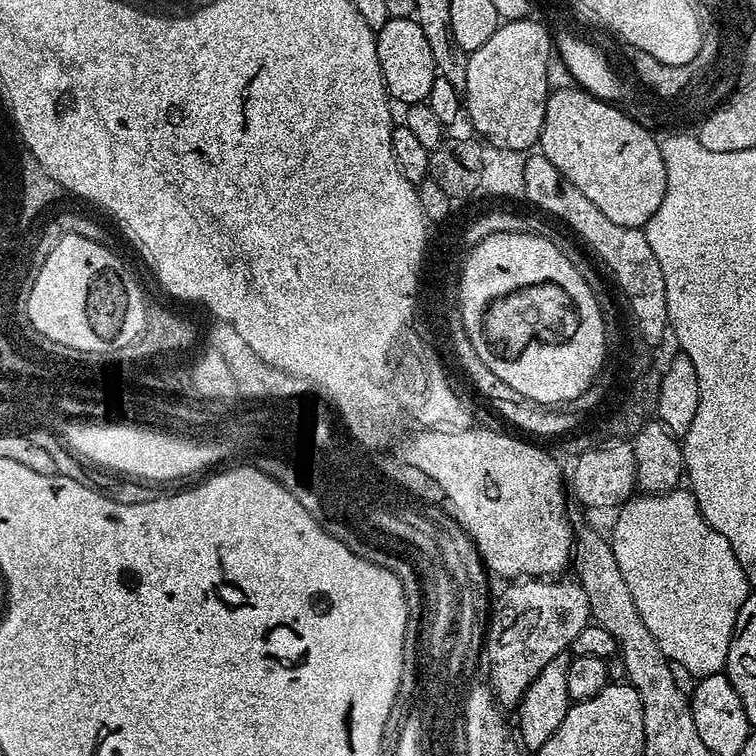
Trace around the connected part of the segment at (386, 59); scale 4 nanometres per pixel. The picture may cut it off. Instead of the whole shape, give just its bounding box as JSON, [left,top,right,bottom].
[376,18,437,106]

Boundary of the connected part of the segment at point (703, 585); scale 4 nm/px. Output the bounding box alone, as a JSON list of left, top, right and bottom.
[610,490,750,678]

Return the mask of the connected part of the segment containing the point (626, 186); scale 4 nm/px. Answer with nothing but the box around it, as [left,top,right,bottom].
[538,87,666,229]

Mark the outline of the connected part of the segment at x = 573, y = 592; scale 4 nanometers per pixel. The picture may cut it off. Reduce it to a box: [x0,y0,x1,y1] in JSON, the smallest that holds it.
[486,578,590,709]

